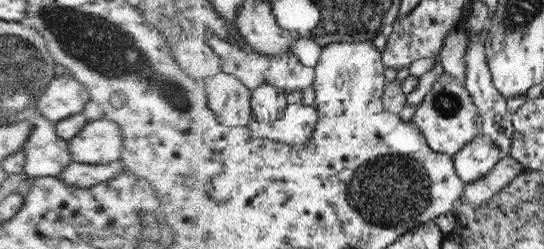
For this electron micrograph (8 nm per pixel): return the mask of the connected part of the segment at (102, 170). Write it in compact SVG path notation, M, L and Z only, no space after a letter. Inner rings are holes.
M121 159L105 165L72 161L59 176L71 187L90 188L92 185L101 184L111 179L124 169L125 165Z

